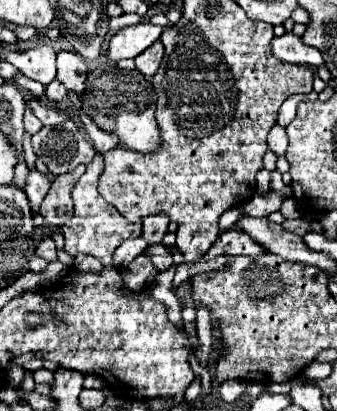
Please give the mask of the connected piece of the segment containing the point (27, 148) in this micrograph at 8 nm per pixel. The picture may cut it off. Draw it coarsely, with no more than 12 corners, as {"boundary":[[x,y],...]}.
{"boundary":[[30,134],[24,135],[24,159],[29,170],[36,169],[37,156],[32,148]]}

